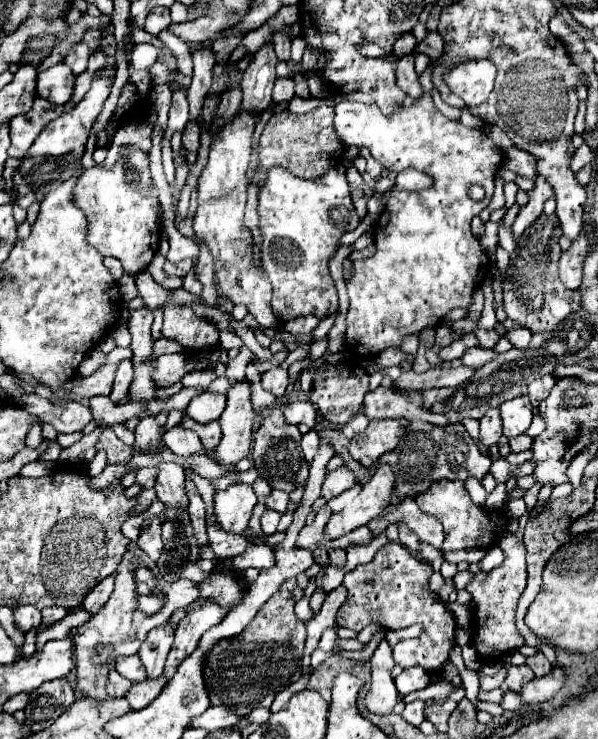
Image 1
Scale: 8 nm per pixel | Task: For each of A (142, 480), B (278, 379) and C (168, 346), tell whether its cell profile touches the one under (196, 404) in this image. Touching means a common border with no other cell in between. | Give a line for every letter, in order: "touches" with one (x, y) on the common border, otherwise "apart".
A: apart
B: apart
C: apart

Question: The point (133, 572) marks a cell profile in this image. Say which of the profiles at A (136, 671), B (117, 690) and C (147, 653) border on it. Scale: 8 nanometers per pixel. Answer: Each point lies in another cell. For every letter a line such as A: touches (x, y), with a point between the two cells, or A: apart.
A: touches (123, 654)
B: touches (106, 682)
C: touches (148, 632)

